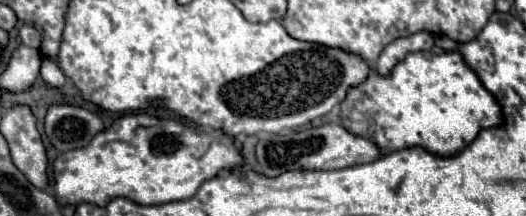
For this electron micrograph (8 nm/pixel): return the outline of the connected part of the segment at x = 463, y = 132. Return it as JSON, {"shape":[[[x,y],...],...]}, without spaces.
{"shape":[[[409,52],[387,76],[371,68],[365,82],[349,88],[345,100],[339,104],[339,122],[347,132],[373,140],[383,152],[395,152],[399,148],[419,144],[423,148],[431,148],[431,152],[439,156],[447,156],[447,152],[459,152],[459,148],[471,144],[471,140],[479,134],[479,128],[499,124],[499,104],[495,104],[491,92],[479,84],[475,72],[463,64],[463,56],[459,56],[459,52]]]}

